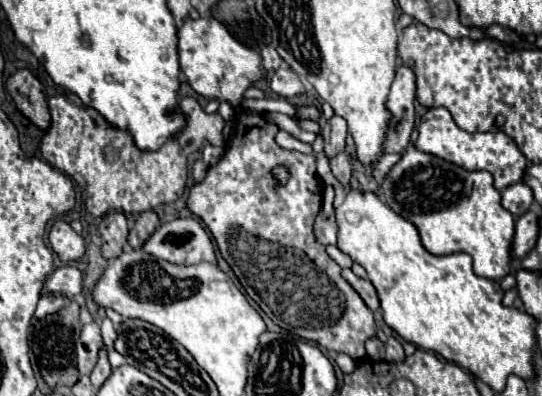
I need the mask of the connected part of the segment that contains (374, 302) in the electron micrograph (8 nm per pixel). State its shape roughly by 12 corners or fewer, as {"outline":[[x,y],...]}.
{"outline":[[342,269],[342,277],[356,289],[372,311],[380,309],[378,293],[368,279]]}

